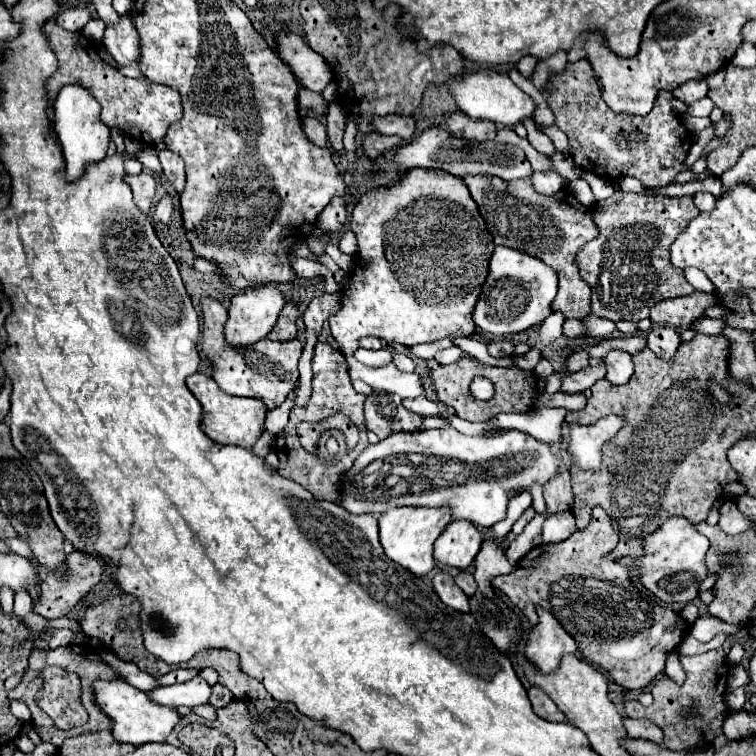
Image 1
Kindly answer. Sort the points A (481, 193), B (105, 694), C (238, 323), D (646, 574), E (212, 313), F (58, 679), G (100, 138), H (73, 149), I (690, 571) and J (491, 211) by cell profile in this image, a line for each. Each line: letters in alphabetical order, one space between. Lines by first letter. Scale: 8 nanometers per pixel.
A J
B
C
D I
E
F
G H

